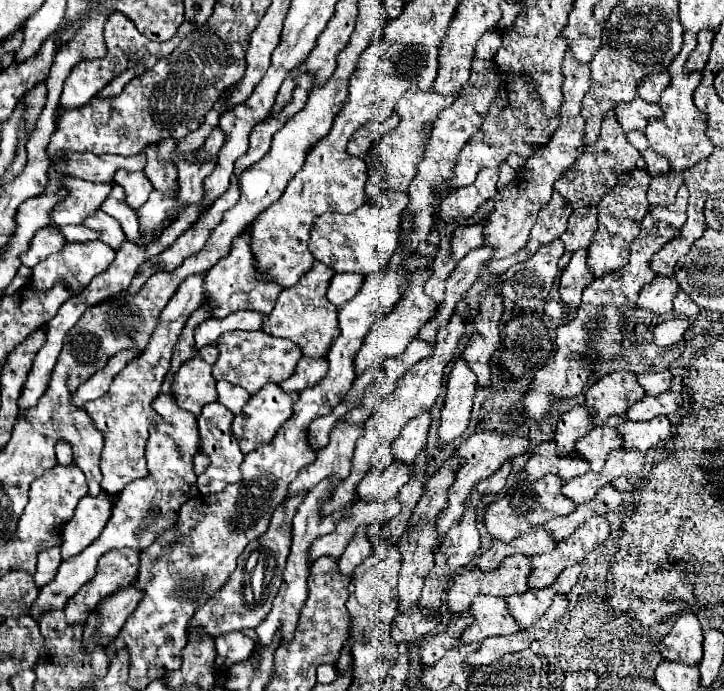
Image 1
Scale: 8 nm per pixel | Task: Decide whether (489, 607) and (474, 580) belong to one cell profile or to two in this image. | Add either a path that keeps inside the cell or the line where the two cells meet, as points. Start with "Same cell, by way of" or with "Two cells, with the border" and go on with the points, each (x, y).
Two cells, with the border (469, 610), (470, 606), (472, 605), (472, 602), (474, 601), (474, 598), (476, 596), (479, 596), (480, 594), (486, 596), (502, 597), (505, 599)

